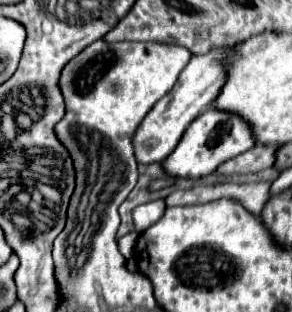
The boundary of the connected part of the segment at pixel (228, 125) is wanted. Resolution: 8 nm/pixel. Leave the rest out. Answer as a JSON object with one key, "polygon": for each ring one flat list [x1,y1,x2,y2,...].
{"polygon":[[206,109,184,131,178,147,162,161,162,169,172,177,198,179,198,177,210,175,212,171,216,171,218,165,248,151,252,145,254,145,254,139,252,139,250,127,244,121,240,121,240,117,230,113,220,113,216,109]]}

